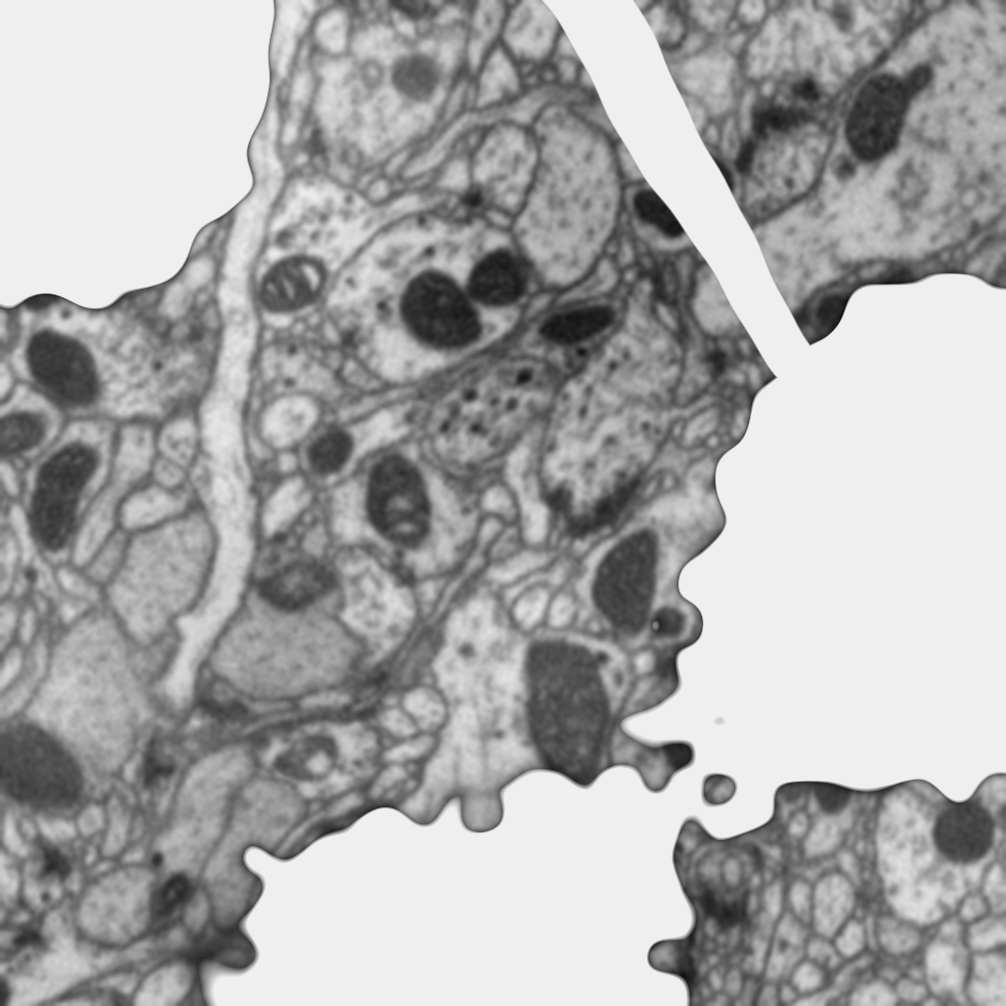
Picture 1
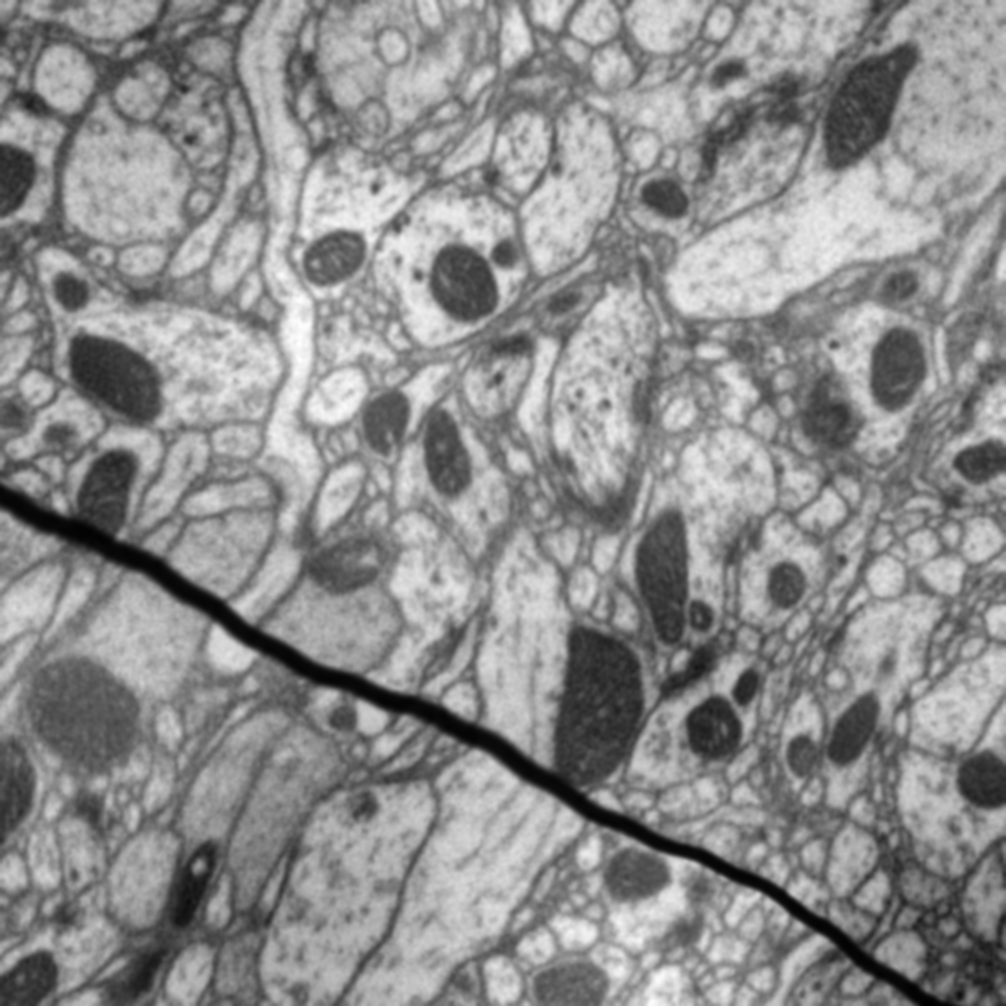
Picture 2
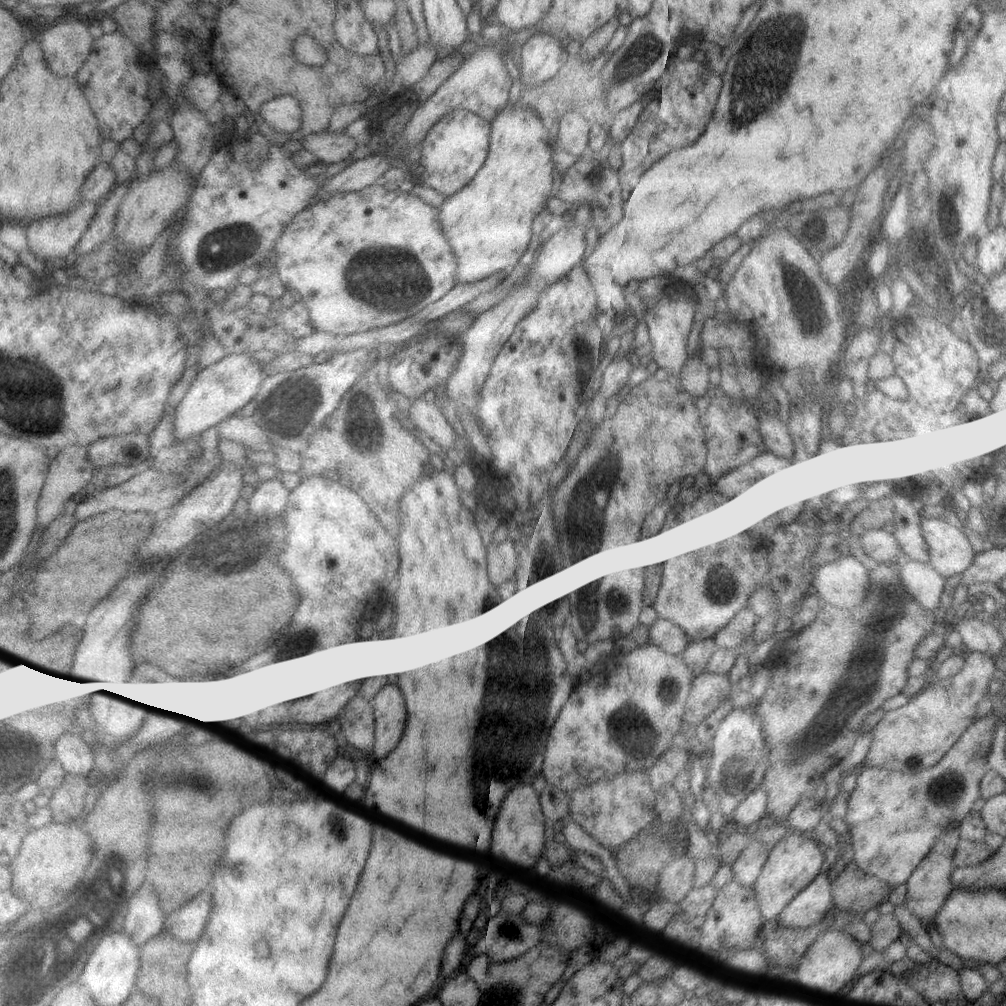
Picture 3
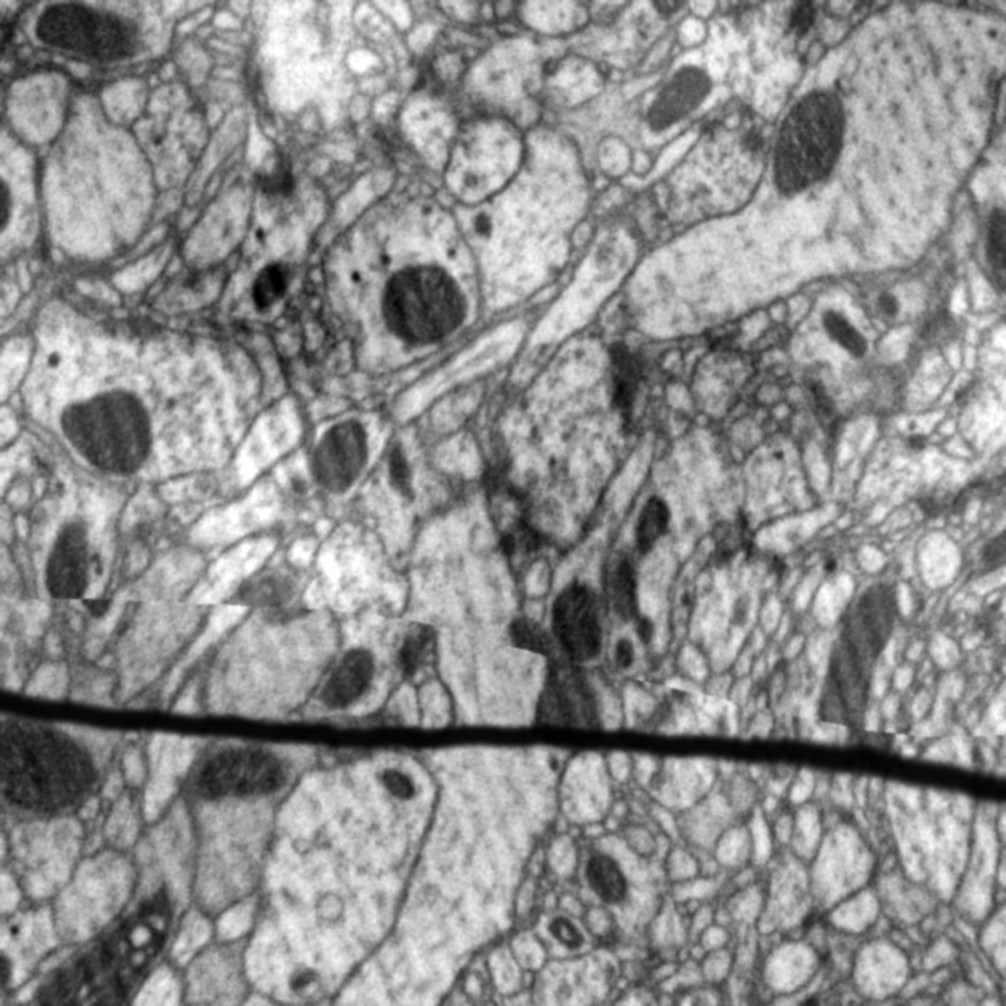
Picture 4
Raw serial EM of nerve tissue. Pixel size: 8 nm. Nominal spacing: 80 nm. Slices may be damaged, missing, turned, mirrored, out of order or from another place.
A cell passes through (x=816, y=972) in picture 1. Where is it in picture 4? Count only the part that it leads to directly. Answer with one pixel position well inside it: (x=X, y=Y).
(x=789, y=965)

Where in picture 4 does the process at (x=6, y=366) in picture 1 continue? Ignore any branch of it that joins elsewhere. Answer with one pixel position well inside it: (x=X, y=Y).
(x=4, y=426)

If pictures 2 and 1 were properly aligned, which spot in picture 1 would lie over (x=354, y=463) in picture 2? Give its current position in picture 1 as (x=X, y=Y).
(x=288, y=492)

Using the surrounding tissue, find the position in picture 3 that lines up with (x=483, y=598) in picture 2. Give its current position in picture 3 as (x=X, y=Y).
(x=402, y=563)

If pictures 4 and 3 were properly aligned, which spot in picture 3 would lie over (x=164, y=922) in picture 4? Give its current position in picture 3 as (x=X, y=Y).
(x=111, y=904)

